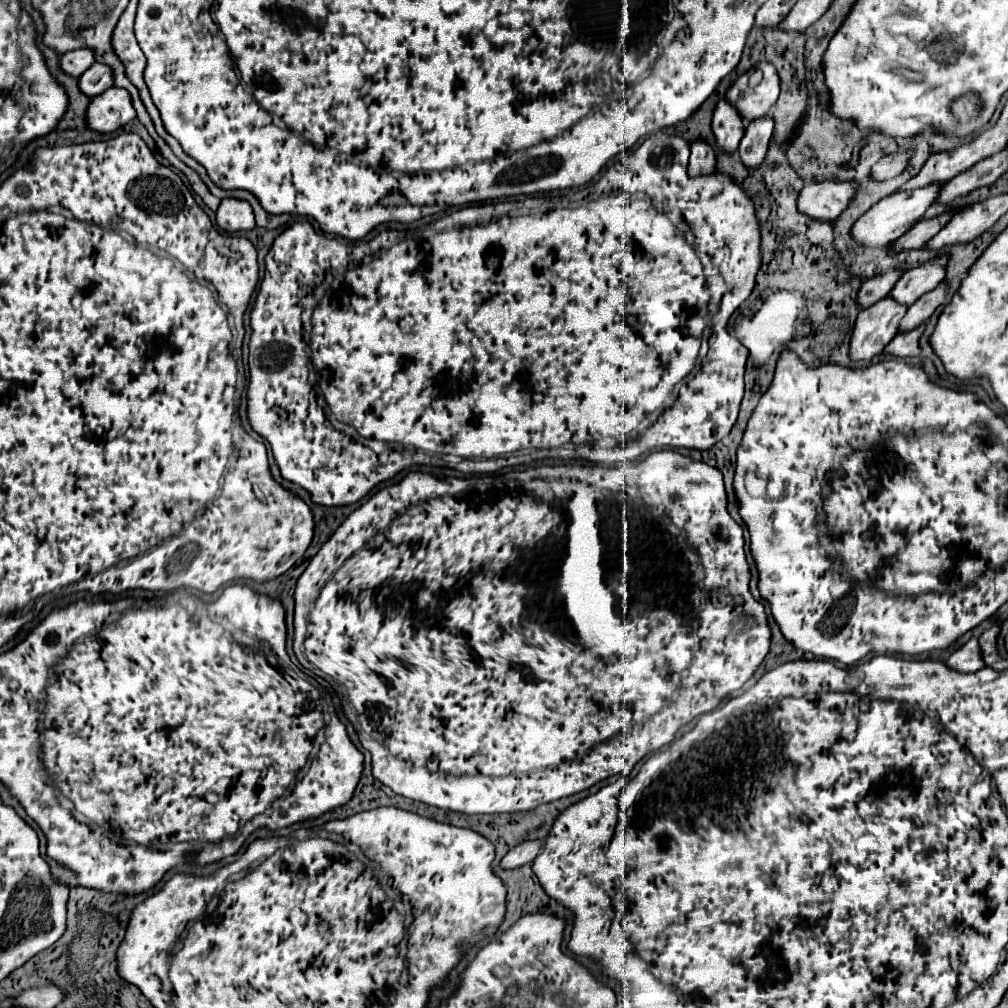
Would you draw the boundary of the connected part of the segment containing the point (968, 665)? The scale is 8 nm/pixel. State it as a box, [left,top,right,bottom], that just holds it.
[946,638,984,672]

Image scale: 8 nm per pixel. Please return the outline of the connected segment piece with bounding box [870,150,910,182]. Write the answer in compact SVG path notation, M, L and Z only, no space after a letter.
M904 150L904 152L900 152L900 154L884 156L882 160L878 160L878 164L872 166L870 178L876 180L876 182L882 182L882 180L890 180L890 178L898 176L898 174L906 168L908 158L910 158L910 152L908 152L908 150Z

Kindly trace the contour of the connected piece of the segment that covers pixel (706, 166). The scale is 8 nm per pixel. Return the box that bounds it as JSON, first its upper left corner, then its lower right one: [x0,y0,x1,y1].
[688,140,716,178]

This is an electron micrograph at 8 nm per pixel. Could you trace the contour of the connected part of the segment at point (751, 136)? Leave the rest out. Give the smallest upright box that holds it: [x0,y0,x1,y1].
[738,116,774,168]

